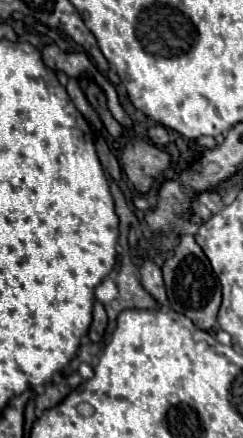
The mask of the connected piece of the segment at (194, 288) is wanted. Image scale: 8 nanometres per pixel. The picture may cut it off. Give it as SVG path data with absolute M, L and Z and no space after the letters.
M186 234L180 238L178 246L172 250L172 256L164 262L162 274L164 274L164 284L168 290L168 300L170 300L172 308L178 314L184 314L192 322L196 322L198 328L212 330L212 326L216 324L222 290L220 290L220 282L218 282L216 274L212 272L212 266L208 262L206 254L196 244L194 236Z

